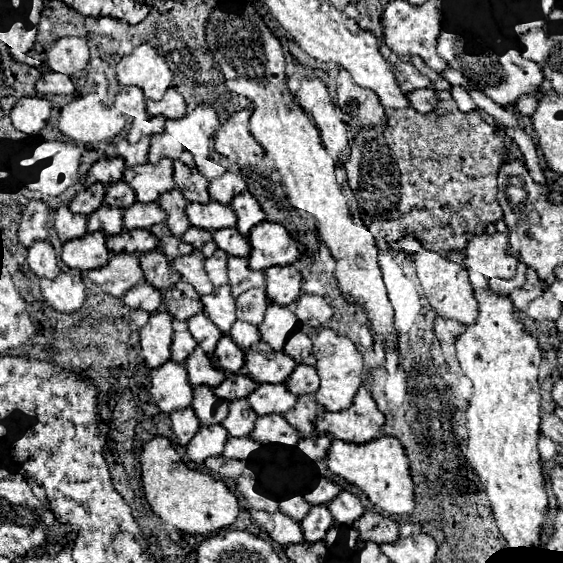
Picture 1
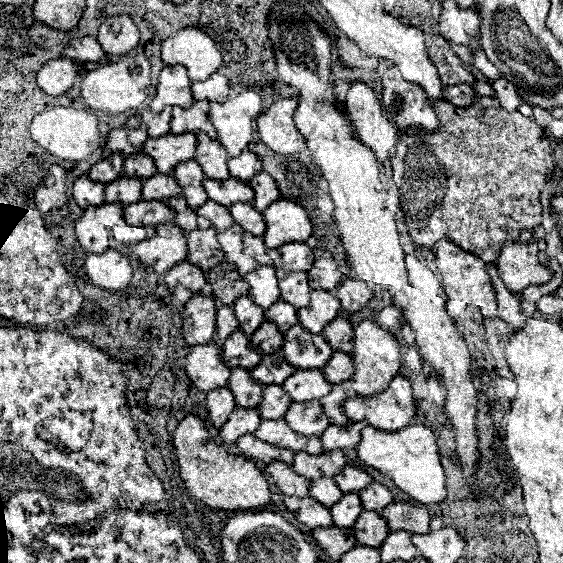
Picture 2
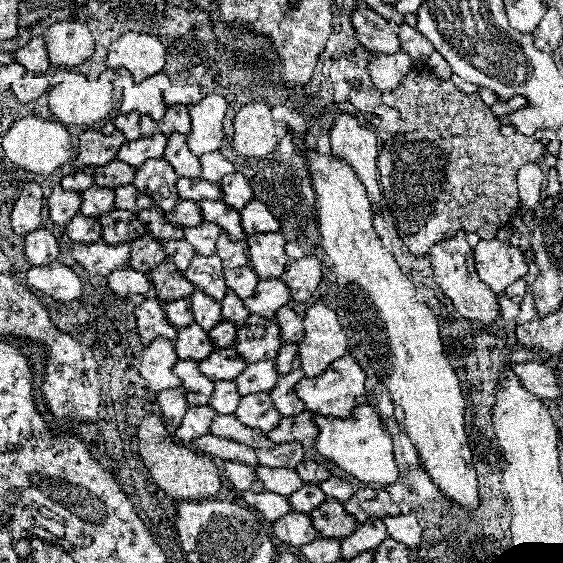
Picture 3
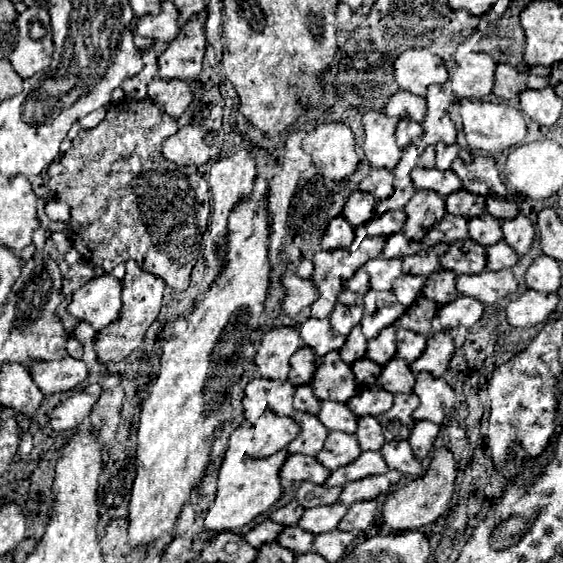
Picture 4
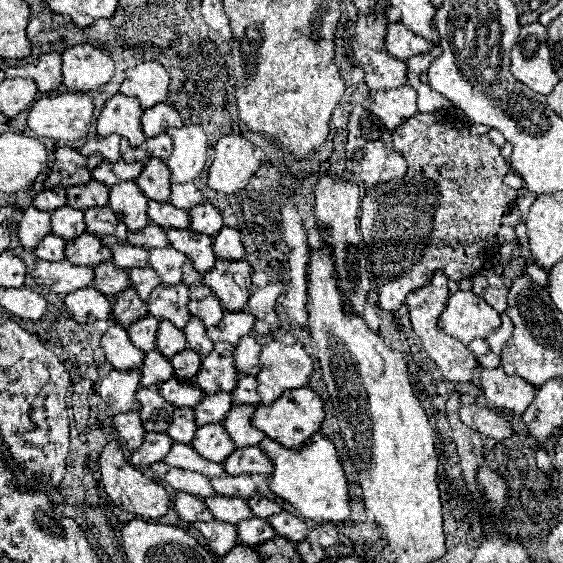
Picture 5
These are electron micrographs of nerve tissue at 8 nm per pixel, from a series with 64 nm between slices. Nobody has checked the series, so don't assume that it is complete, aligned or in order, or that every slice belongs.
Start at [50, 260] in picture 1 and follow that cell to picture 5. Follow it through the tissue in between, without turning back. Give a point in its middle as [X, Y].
[9, 271]

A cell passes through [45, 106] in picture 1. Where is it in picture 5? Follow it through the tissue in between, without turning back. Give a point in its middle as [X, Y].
[13, 95]

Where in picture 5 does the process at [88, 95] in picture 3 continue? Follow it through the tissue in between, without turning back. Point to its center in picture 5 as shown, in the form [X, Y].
[66, 118]

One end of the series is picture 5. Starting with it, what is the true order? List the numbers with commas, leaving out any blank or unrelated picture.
5, 4, 3, 2, 1

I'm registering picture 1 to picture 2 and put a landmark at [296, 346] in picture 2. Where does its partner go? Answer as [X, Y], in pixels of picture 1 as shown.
[253, 365]

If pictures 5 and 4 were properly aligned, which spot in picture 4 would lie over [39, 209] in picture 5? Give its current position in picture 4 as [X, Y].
[517, 219]

